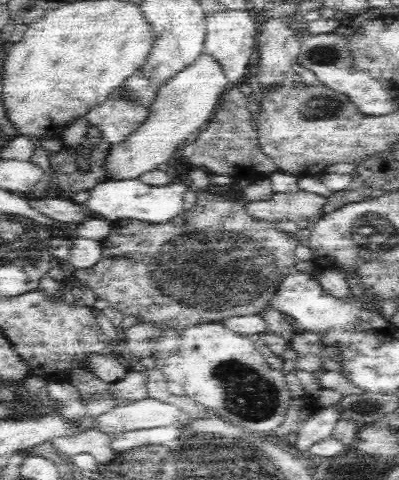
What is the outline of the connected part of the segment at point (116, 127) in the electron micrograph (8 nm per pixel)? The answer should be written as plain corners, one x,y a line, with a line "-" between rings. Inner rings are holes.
111,97
85,115
88,125
100,131
103,147
123,141
149,113
143,105
134,105
128,97

